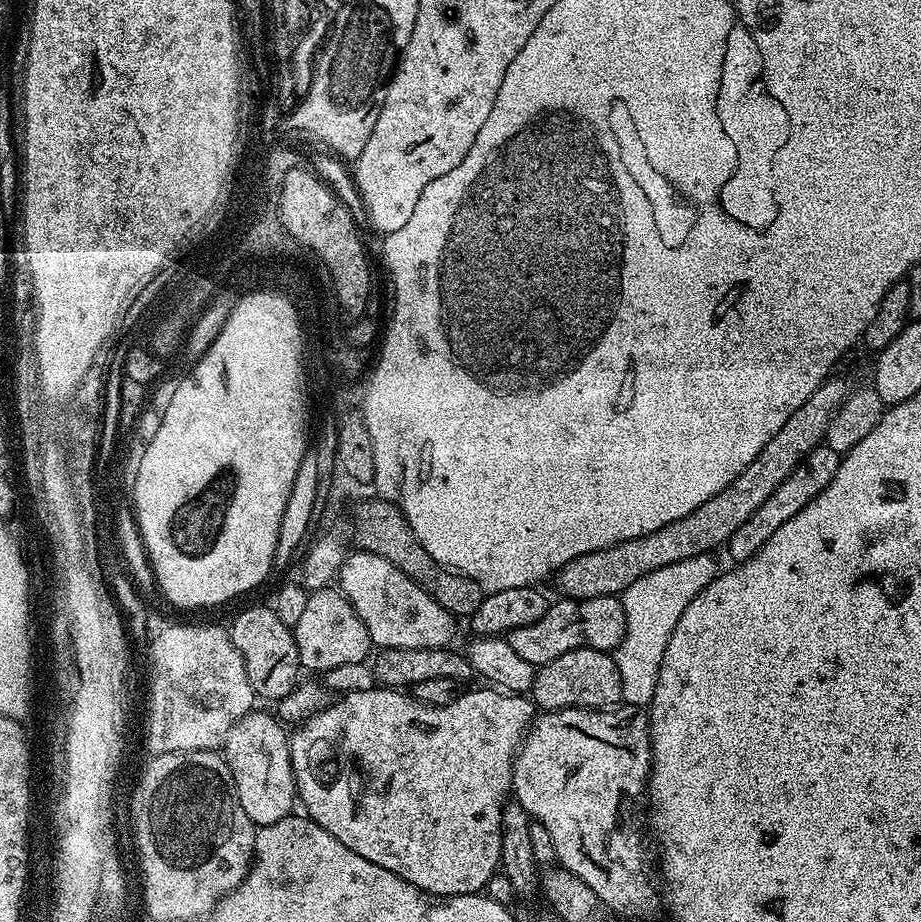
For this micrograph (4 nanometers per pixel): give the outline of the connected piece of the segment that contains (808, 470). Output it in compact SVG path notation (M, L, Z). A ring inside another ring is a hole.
M827 446L815 448L804 459L803 464L799 464L770 494L770 498L766 498L766 502L758 511L729 538L726 552L733 556L733 561L749 560L768 541L770 534L774 534L774 530L778 530L778 526L782 526L782 522L788 522L798 510L802 510L802 506L810 503L819 492L824 490L834 478L841 459L841 453L835 452L833 448Z

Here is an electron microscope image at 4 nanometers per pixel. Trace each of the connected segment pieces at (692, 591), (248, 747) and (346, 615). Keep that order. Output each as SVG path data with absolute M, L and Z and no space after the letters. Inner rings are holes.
M711 555L695 556L670 566L662 566L642 578L638 578L622 594L624 606L624 636L614 650L614 657L621 674L621 701L635 708L647 709L654 698L660 667L670 634L678 626L678 618L694 602L694 598L710 582L716 579L718 567Z
M259 710L247 712L232 727L222 749L242 810L257 826L278 822L293 811L292 803L295 805L298 800L288 749L290 736L287 731L284 733L285 725L273 713L272 716Z
M335 587L315 589L309 595L306 607L302 615L298 617L295 626L296 645L298 646L298 658L301 669L312 672L332 672L335 668L348 668L351 664L360 664L368 656L368 651L373 651L374 645L362 618L354 610L354 606L345 598L343 592Z

